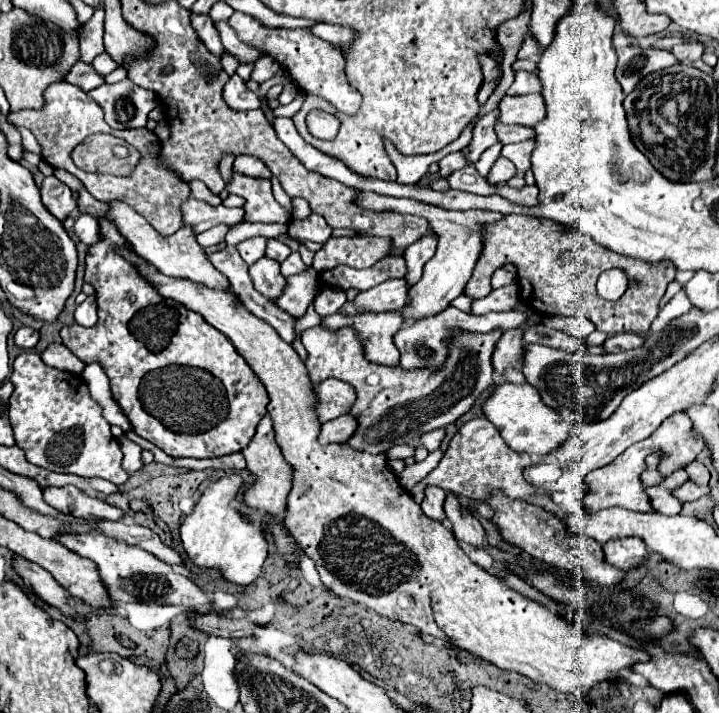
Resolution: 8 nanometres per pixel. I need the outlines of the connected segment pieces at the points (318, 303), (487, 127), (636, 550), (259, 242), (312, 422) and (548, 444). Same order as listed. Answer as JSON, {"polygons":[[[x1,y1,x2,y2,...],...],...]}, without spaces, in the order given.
{"polygons":[[[319,287,313,303,315,303,315,311,323,317,323,315,331,315,337,313,341,309,341,305,347,301,345,291,339,291,337,287]],[[497,111,481,117,473,129,473,139,469,143,469,153,467,153,467,163,477,163,477,159,483,155,485,149,497,143,497,135,493,133,493,125,497,121]],[[637,537,607,541,603,545,603,551,605,551,607,563,611,563,613,567,623,569,623,571,641,567,649,557,649,551,643,547,643,541]],[[251,237,247,241,241,241,237,245,237,251,245,259,247,265,253,265,255,261,259,261,265,255,265,243,267,243,265,237]],[[123,251,123,257,135,267,135,271,139,271,139,275,143,275,143,279,147,279,157,289,159,295,199,313,209,325,227,335,239,355,263,383,269,397,267,415,271,415,273,419,275,441,279,443,283,459,287,459,293,469,291,491,287,495,285,525,295,541,303,547,303,551,315,561,321,583,329,591,343,599,347,597,355,603,363,603,383,617,411,623,421,633,429,633,431,637,441,639,443,633,451,645,475,653,481,659,497,665,499,669,521,673,537,685,547,685,553,691,571,693,575,697,581,697,581,693,587,695,591,687,601,681,617,683,621,671,627,671,635,663,649,659,647,651,619,643,607,635,579,633,563,617,553,615,537,601,523,597,521,593,507,587,499,577,489,575,487,571,471,563,463,549,457,545,451,529,443,523,427,519,421,513,419,505,399,485,397,475,387,467,383,453,369,455,353,451,341,443,319,445,317,433,321,423,317,421,313,411,315,395,305,365,299,361,295,349,289,343,283,343,283,339,279,339,271,325,255,319,251,311,247,313,243,309,243,303,235,295,227,295,227,291,211,291,211,287,203,287,201,283,187,283,185,279,167,279,167,275,155,271,155,267,135,255,135,251]],[[529,383,495,385,493,393,481,403,481,411,499,429,501,437,513,451,525,451,533,457,541,457,553,451,561,441,567,439,569,429,571,429,571,425,567,421,563,423,563,419,559,417,555,409,547,407,541,401,539,391]]]}

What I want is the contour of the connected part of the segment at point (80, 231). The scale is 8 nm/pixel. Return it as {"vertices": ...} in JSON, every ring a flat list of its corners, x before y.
{"vertices":[[81,213,81,215,75,219,73,231,75,231,75,235,79,237,79,241,81,241,83,245,87,245,87,247,95,245,95,243,97,243,97,239,101,237,97,219,95,219,95,217,91,217,91,215,85,215,85,213]]}

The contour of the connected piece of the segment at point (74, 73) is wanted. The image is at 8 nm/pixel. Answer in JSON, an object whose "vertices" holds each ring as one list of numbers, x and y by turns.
{"vertices":[[75,63,75,67,71,67,71,71,67,71,65,81,81,87,83,91,91,91,91,89,103,85,103,77,97,75,91,69,91,65,87,65,87,63]]}

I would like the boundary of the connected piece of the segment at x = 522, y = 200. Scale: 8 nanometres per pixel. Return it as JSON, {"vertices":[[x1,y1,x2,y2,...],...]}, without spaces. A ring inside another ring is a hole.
{"vertices":[[503,185,503,187,497,187,497,193,515,205,523,205,523,207,537,207,539,205,535,185,533,187,525,185,523,189,511,189,511,187]]}

